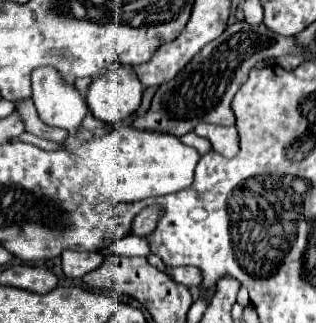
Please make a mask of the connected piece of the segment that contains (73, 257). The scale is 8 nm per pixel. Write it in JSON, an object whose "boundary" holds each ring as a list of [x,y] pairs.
{"boundary":[[[63,251],[61,253],[61,265],[65,277],[83,277],[85,273],[97,269],[103,261],[103,255],[99,253],[77,253],[77,251]]]}

